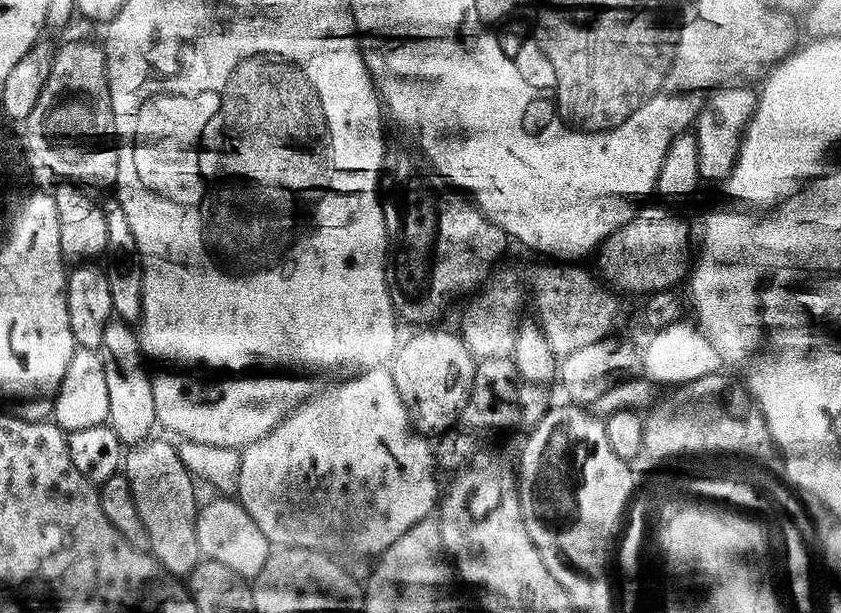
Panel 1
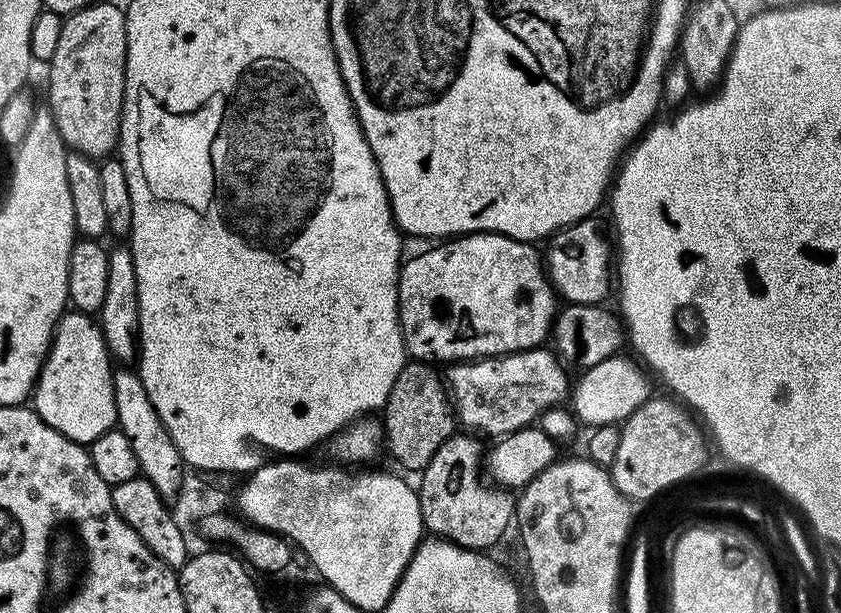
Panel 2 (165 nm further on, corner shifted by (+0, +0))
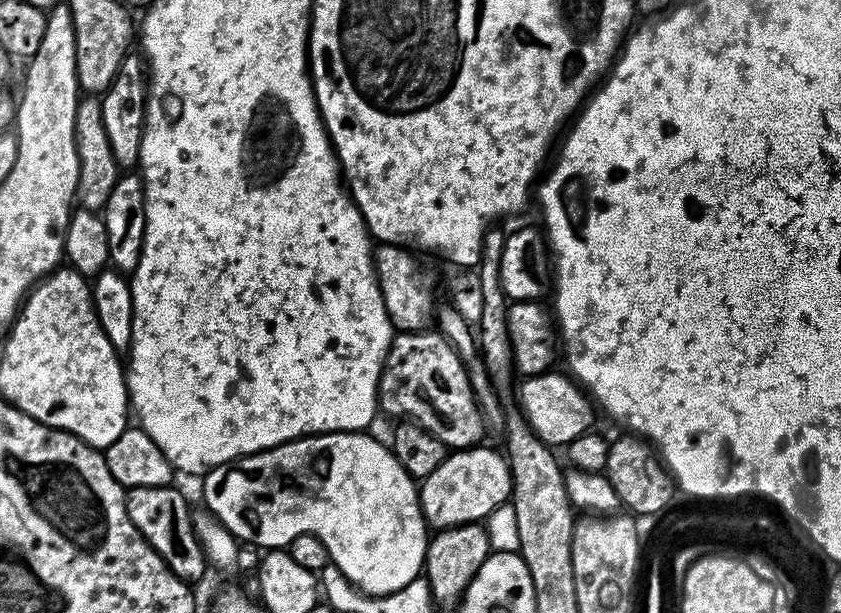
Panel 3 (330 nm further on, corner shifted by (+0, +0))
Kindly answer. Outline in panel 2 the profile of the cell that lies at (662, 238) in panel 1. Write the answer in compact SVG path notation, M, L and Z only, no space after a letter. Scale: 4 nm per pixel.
M596 218L580 220L561 228L547 244L548 249L542 252L542 264L557 297L569 304L603 305L608 291L614 288L614 248L609 237L608 240L604 237Z

